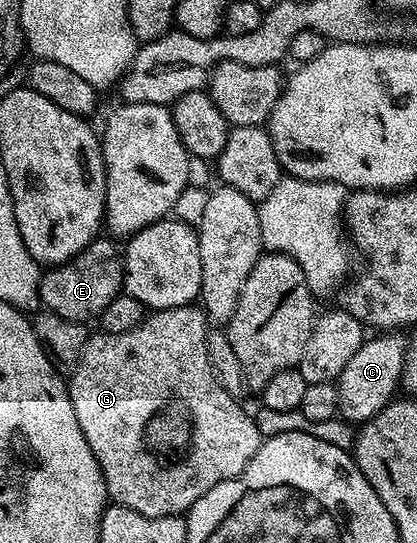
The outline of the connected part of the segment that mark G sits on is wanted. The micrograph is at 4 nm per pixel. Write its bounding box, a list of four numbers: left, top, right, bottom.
[68,305,264,519]

